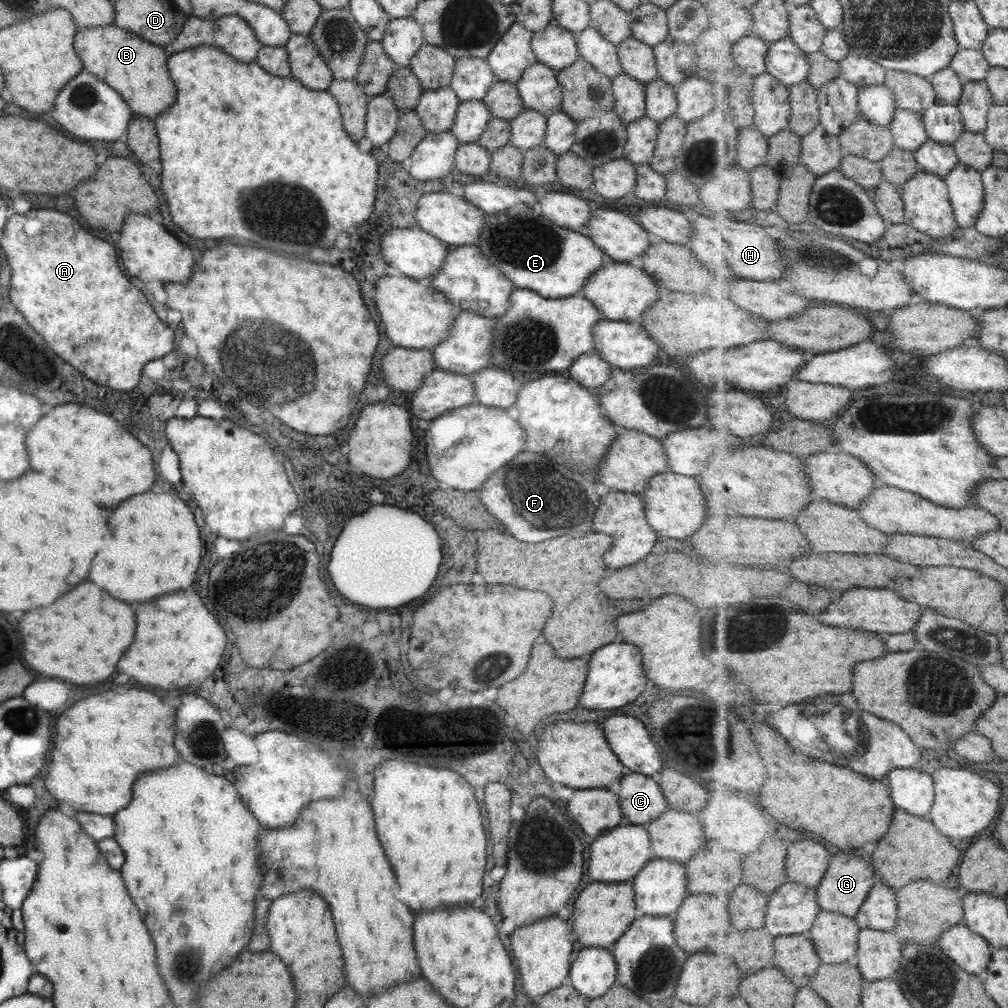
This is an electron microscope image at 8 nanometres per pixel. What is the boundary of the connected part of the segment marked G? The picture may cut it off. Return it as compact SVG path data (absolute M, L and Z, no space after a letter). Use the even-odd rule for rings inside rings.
M845 854L833 856L830 868L817 888L819 906L822 910L838 912L855 918L861 911L863 903L866 902L870 890L875 886L875 882L879 880L881 878L873 872L873 866L869 866L867 862L853 858L853 856L845 856Z

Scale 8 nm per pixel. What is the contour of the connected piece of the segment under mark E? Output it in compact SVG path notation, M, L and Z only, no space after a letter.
M519 204L498 212L497 216L487 216L477 246L481 248L481 254L487 258L487 262L499 270L516 288L530 290L546 299L561 299L577 295L587 283L587 277L597 272L608 259L582 232L561 228L547 220L543 214L541 216L537 214L540 214L537 210L529 210L527 206Z

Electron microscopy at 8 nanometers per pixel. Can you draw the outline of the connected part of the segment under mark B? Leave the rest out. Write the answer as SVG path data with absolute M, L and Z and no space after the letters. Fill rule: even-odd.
M109 26L79 28L73 40L73 48L82 62L83 70L103 80L125 101L131 112L150 120L165 112L176 101L176 87L171 80L165 62L168 56L157 46L135 33Z

